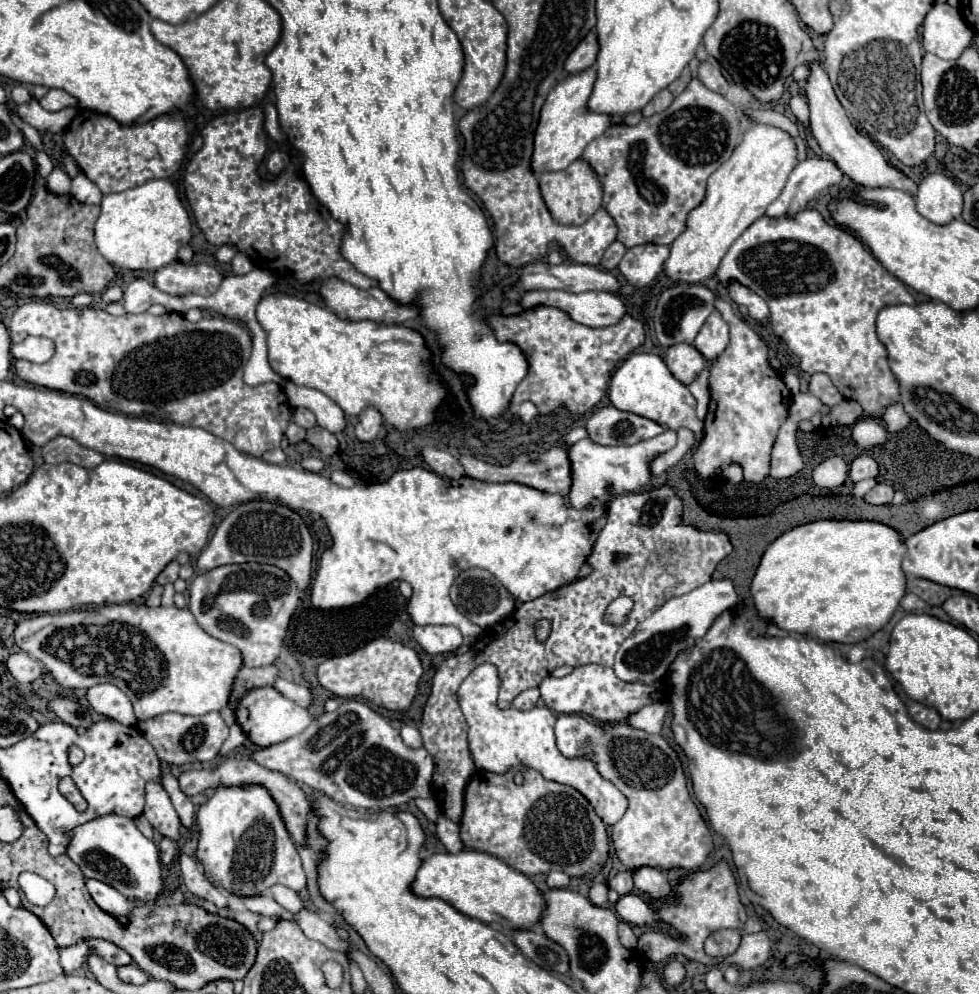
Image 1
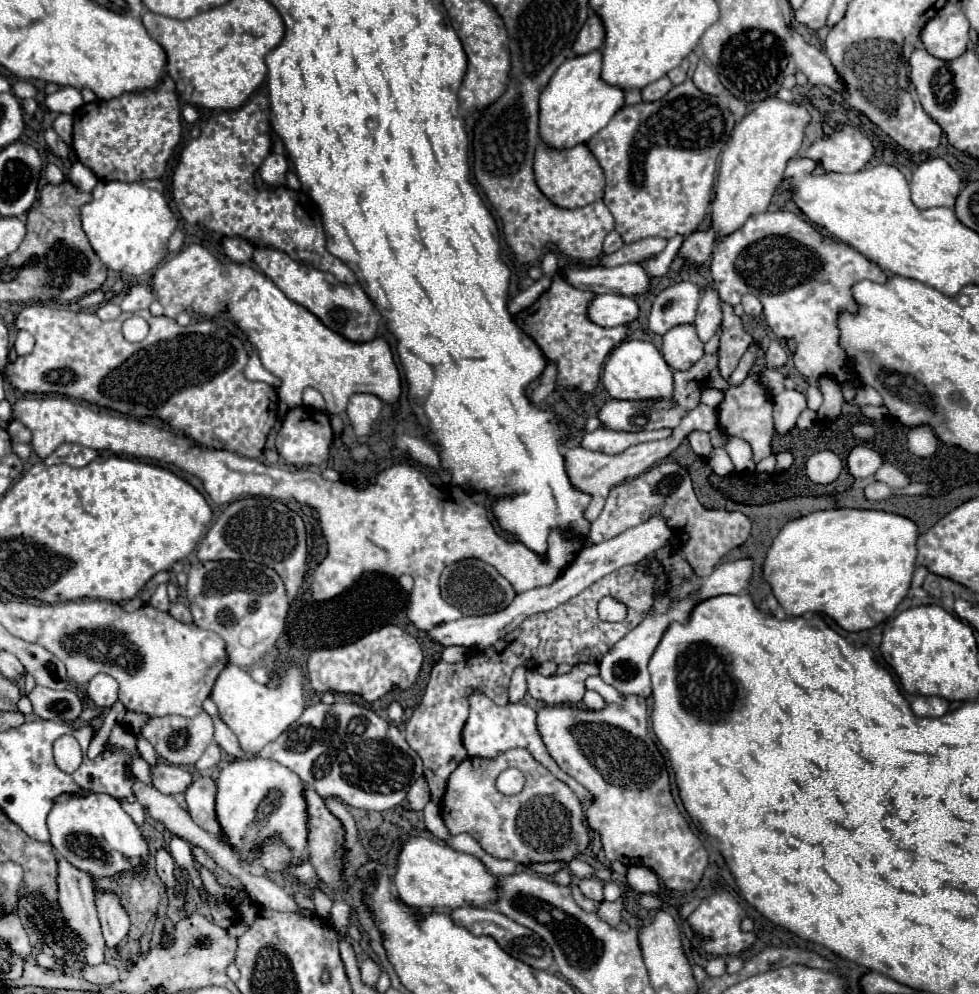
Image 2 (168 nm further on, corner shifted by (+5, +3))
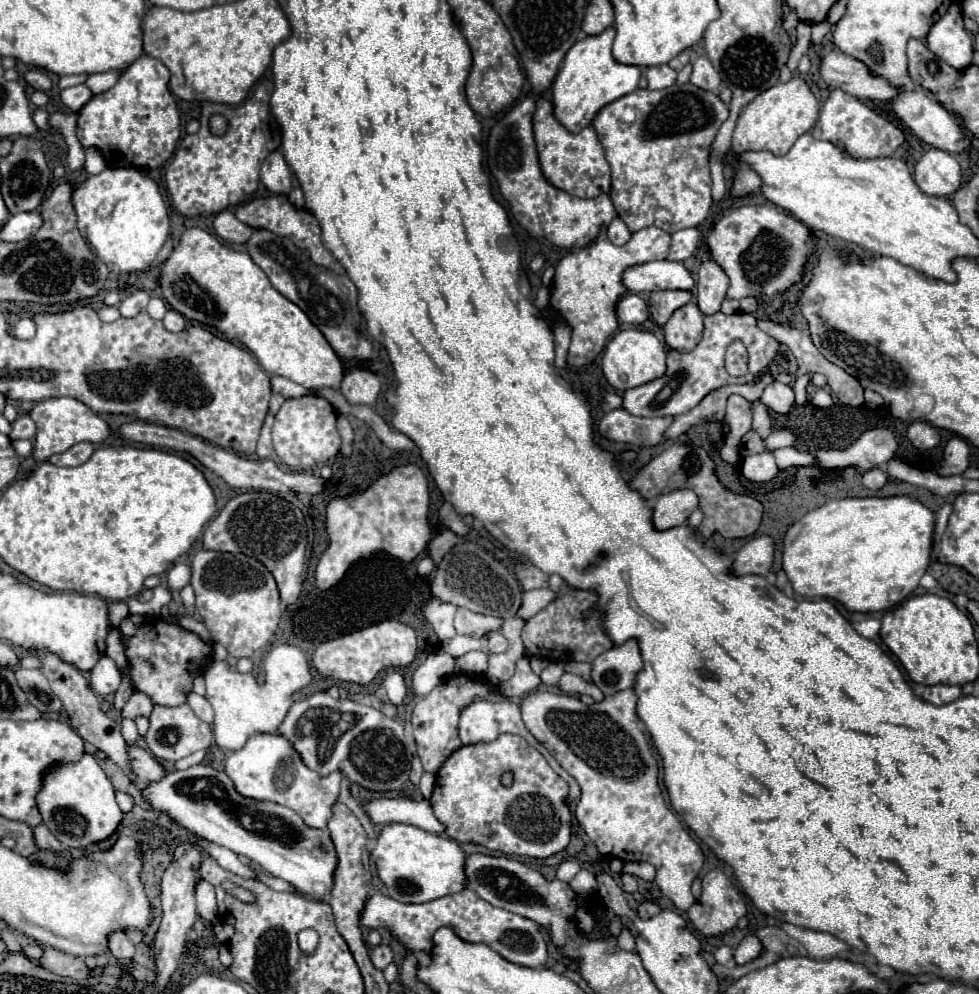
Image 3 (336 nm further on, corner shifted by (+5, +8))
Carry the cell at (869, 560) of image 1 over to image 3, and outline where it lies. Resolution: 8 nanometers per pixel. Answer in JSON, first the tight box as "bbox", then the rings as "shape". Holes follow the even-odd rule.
{"bbox":[782,495,934,613],"shape":[[[894,495],[894,497],[846,497],[846,499],[834,499],[828,501],[826,505],[808,511],[798,523],[790,525],[790,529],[786,531],[784,537],[784,555],[782,555],[782,567],[788,575],[788,579],[794,585],[796,595],[800,597],[828,597],[828,599],[836,599],[840,601],[846,609],[850,611],[862,611],[862,613],[870,613],[870,611],[886,611],[894,605],[898,605],[902,599],[906,599],[916,587],[920,577],[926,573],[928,565],[930,565],[930,553],[932,553],[932,533],[934,533],[934,513],[922,505],[916,499],[910,499],[906,495]]]}

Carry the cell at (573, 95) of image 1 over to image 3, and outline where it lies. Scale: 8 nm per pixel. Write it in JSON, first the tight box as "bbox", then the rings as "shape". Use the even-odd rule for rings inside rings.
{"bbox":[552,27,642,133],"shape":[[[608,27],[598,35],[588,35],[580,39],[564,57],[564,63],[552,85],[552,103],[556,119],[572,133],[578,133],[582,127],[590,125],[594,115],[608,103],[632,93],[638,87],[642,69],[636,65],[618,63],[612,57],[616,29]]]}

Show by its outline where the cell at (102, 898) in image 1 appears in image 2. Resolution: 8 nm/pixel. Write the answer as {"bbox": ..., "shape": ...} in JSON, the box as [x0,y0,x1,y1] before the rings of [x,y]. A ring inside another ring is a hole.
{"bbox":[94,890,130,948],"shape":[[[110,890],[94,892],[94,904],[96,904],[96,912],[100,918],[106,946],[114,948],[120,940],[126,938],[130,930],[130,918],[126,914],[126,908],[122,906],[118,894]]]}

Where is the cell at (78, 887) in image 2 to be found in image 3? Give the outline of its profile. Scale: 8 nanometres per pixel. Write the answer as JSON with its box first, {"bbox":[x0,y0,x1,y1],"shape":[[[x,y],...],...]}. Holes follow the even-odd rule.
{"bbox":[32,823,62,851],"shape":[[[44,823],[36,825],[32,831],[34,831],[34,841],[36,841],[36,845],[40,849],[54,849],[54,851],[60,851],[62,849],[60,843],[58,843],[58,839],[48,831],[48,827]]]}

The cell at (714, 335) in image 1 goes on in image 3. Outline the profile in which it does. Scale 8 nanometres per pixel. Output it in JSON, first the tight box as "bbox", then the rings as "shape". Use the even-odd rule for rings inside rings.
{"bbox":[696,259,728,315],"shape":[[[708,259],[700,265],[698,281],[696,281],[696,305],[704,315],[712,315],[720,311],[720,305],[726,297],[728,289],[728,277],[722,271],[722,267]]]}

